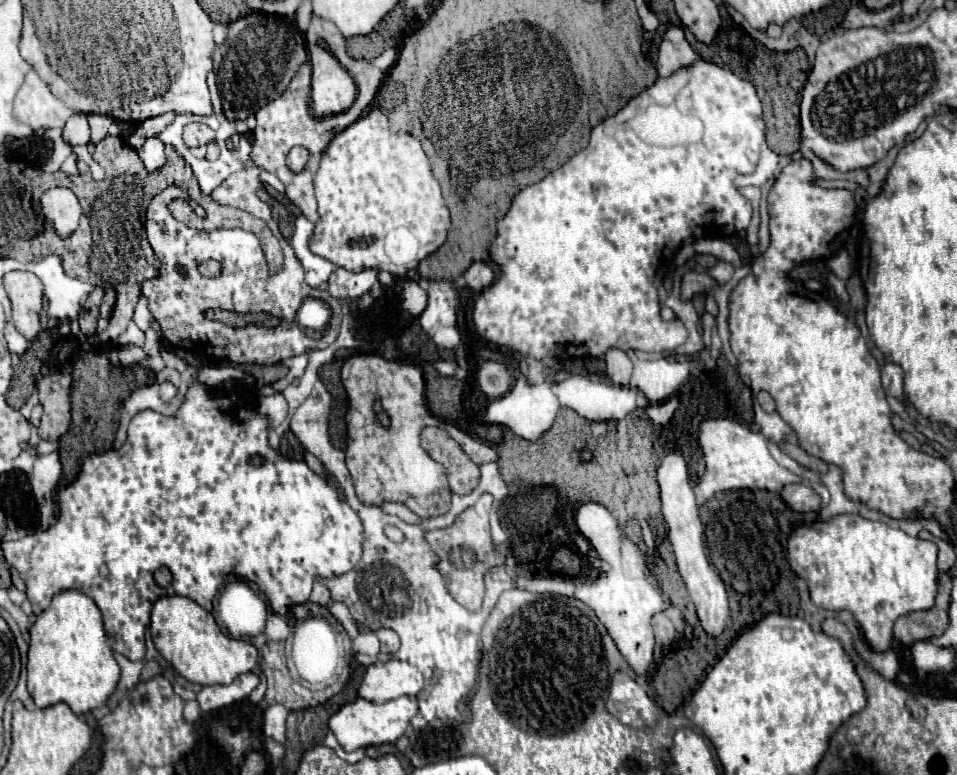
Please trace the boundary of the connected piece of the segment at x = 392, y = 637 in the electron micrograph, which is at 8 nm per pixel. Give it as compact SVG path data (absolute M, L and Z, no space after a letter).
M380 628L380 630L376 630L374 634L376 634L378 640L380 640L380 650L382 650L382 652L392 654L392 656L398 652L398 648L400 648L400 638L398 638L396 632L392 632L390 628Z

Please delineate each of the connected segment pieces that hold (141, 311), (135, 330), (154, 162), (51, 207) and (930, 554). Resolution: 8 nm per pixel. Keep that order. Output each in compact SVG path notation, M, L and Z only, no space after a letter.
M142 296L140 298L140 304L136 306L136 312L134 312L134 320L136 320L136 324L140 326L140 328L154 328L156 332L160 332L158 330L158 324L154 322L154 318L150 316L150 312L148 312L148 306L146 306L146 298Z
M131 321L126 332L118 336L118 342L120 342L120 344L132 342L132 344L136 344L136 346L143 347L145 343L145 333L136 326L134 321Z
M148 138L144 142L144 146L138 150L138 156L144 164L144 168L148 172L154 172L154 170L160 170L164 164L166 164L166 158L164 158L164 144L158 140L158 138Z
M52 188L44 192L40 196L38 210L60 238L68 238L70 234L74 234L82 216L80 202L70 188Z
M852 514L834 516L832 520L818 526L800 526L788 540L790 566L798 576L802 576L808 582L810 598L814 600L814 604L826 610L852 612L854 620L860 624L866 644L876 652L890 650L892 626L898 616L908 614L912 610L932 608L938 580L936 552L938 548L934 542L912 538L906 532L892 528L884 522L872 522Z

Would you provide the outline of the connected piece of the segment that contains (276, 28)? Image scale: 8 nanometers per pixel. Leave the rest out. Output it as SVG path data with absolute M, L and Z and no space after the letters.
M254 12L250 16L238 18L228 26L228 50L218 68L218 90L222 96L222 110L230 122L236 122L236 106L246 108L246 118L254 116L268 102L276 100L300 64L308 60L302 34L288 22L278 22L278 18Z

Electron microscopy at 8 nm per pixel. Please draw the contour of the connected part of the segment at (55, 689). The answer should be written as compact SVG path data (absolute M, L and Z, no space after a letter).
M78 590L58 592L30 628L28 692L34 704L38 708L48 708L64 702L72 712L86 714L100 708L110 698L118 680L120 668L108 644L96 602Z

